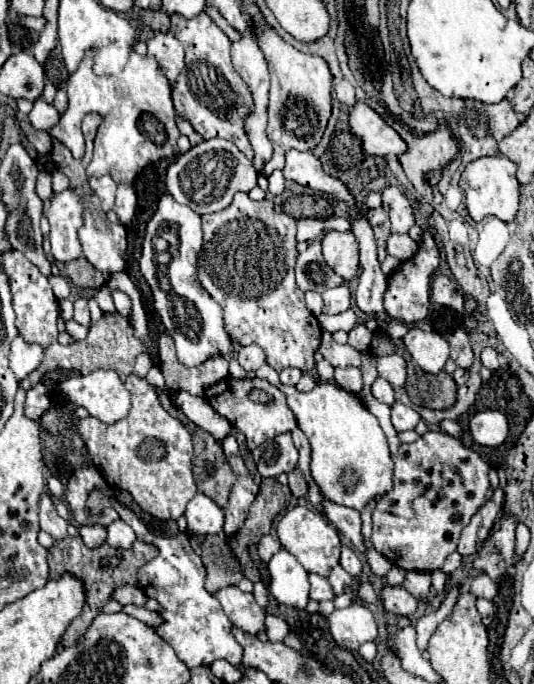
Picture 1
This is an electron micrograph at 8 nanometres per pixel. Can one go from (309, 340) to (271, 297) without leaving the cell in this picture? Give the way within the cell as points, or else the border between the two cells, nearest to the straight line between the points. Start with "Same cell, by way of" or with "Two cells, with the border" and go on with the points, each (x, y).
Same cell, by way of (304, 338)

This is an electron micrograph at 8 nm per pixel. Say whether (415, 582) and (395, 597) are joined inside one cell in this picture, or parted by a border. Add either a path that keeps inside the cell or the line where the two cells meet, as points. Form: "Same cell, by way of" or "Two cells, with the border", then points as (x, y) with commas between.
Two cells, with the border (402, 587), (405, 588), (405, 590), (408, 590), (409, 594), (412, 594), (413, 596), (415, 596), (415, 598), (420, 599), (421, 602)

